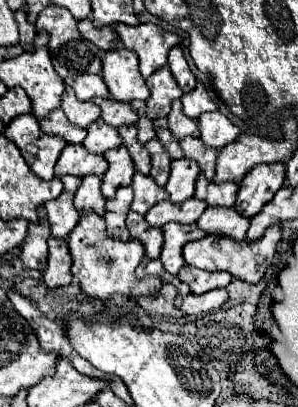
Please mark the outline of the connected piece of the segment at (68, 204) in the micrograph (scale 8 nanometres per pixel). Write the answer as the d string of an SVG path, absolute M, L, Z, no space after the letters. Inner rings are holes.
M65 175L61 177L63 181L63 193L45 203L47 209L47 219L51 223L51 235L57 239L67 239L73 227L79 223L79 211L73 207L73 195L77 187L81 185L81 179Z

